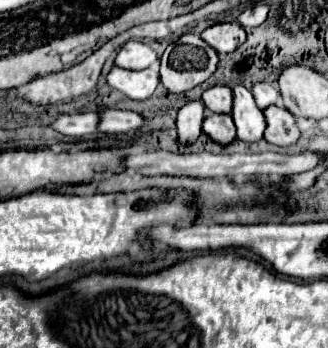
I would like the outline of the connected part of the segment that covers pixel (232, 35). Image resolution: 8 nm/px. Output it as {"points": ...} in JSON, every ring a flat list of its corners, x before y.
{"points":[[219,23,201,33,201,37,217,51,231,53,241,43,245,43,245,29,239,23]]}

